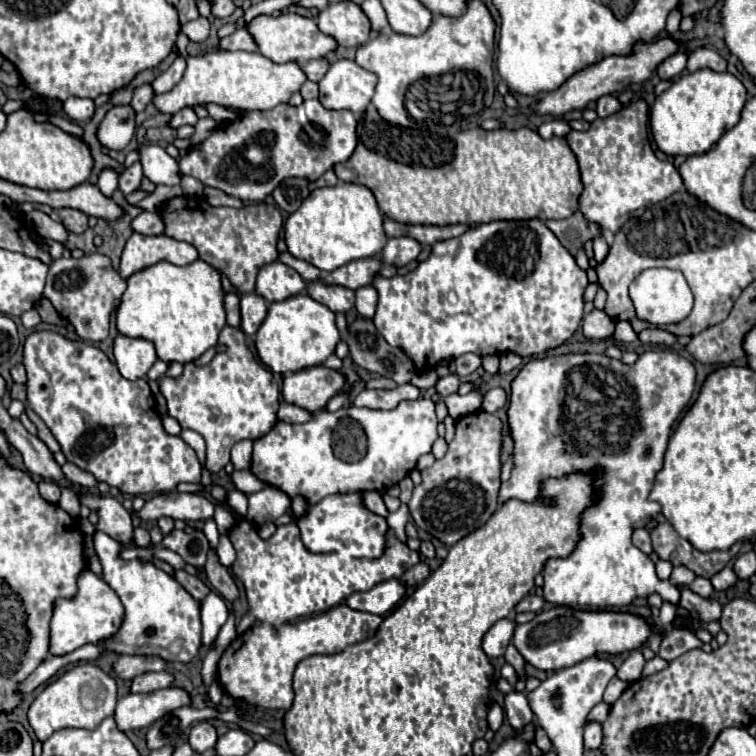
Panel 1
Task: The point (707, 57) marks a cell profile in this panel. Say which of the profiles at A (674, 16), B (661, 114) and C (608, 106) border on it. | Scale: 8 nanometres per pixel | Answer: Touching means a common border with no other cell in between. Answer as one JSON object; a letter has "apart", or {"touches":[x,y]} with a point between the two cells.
{"A":"apart","B":{"touches":[707,68]},"C":"apart"}

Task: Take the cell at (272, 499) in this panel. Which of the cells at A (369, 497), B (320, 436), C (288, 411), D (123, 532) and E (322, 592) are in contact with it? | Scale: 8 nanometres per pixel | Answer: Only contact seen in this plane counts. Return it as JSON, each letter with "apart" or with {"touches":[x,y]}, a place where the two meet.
{"A":"apart","B":{"touches":[281,490]},"C":"apart","D":"apart","E":{"touches":[250,521]}}

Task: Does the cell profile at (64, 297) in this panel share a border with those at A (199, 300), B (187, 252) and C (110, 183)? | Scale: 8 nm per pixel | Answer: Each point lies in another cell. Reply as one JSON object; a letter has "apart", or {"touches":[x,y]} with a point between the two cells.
{"A":{"touches":[121,296]},"B":{"touches":[121,276]},"C":"apart"}

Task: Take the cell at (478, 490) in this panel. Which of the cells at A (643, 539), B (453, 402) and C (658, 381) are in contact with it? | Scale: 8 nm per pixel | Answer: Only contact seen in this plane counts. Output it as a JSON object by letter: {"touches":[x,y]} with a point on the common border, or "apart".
{"A":"apart","B":{"touches":[468,414]},"C":{"touches":[498,493]}}

